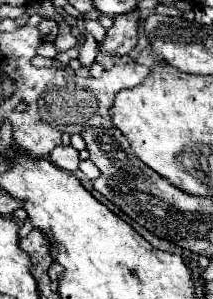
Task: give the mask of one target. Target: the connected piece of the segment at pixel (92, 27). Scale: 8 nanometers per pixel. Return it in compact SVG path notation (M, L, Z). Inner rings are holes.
M85 21L85 29L87 29L87 33L91 33L95 37L97 43L105 41L105 29L101 27L99 21Z

